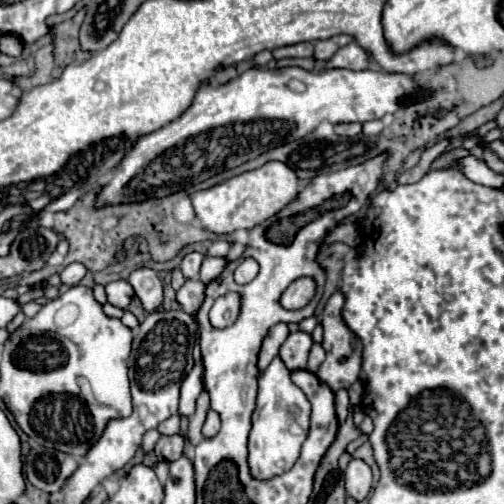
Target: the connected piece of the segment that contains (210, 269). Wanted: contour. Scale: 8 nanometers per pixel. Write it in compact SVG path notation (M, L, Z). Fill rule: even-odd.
M206 256L204 262L202 262L202 268L200 268L200 280L206 284L206 282L212 282L214 278L218 278L218 274L222 274L226 266L226 258L214 258L214 256Z

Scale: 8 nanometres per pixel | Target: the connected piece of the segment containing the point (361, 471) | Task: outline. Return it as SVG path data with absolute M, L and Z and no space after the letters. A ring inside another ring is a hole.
M350 460L348 468L344 470L344 482L348 496L352 496L356 502L364 500L372 490L370 466L362 460Z

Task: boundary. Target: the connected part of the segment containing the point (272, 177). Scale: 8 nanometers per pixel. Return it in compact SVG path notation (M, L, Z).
M272 160L256 170L232 176L222 184L190 194L190 202L204 228L216 234L228 234L238 228L250 230L256 224L266 222L276 212L280 212L290 202L290 198L294 198L296 192L298 192L298 178L294 170L290 170L284 162Z

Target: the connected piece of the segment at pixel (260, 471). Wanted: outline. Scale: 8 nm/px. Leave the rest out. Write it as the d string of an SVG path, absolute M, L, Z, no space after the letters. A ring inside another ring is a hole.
M276 356L270 366L258 378L258 400L252 422L252 432L248 440L248 462L254 478L272 478L278 476L298 460L300 446L306 440L310 428L310 402L306 394L294 386L290 380L290 370L286 370L280 356Z

